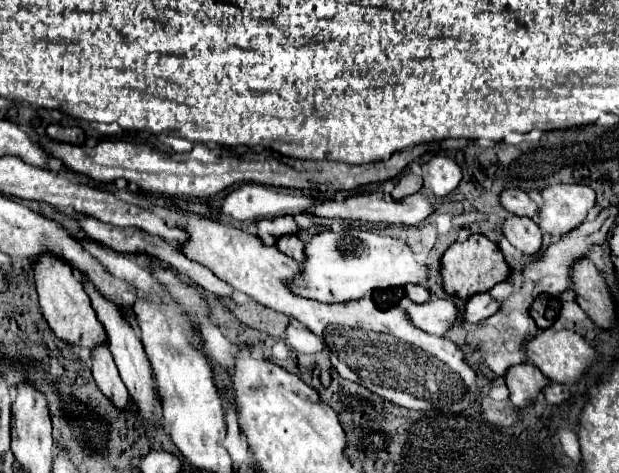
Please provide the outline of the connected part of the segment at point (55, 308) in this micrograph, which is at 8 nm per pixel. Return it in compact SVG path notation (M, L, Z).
M40 255L32 263L38 295L40 295L40 309L44 319L48 321L54 335L68 345L74 347L96 347L96 343L108 345L108 339L104 335L104 325L98 321L96 311L92 311L92 301L88 299L88 293L84 291L84 285L78 277L74 277L70 265L58 257L52 255Z

